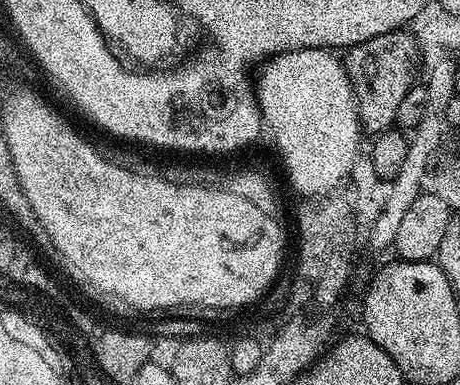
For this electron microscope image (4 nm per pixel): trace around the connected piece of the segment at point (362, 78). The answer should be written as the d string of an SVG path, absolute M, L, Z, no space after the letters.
M409 31L384 33L352 46L344 54L345 69L353 81L353 92L357 94L357 114L361 117L361 127L366 134L376 135L394 128L399 103L415 85L416 40L418 38Z

